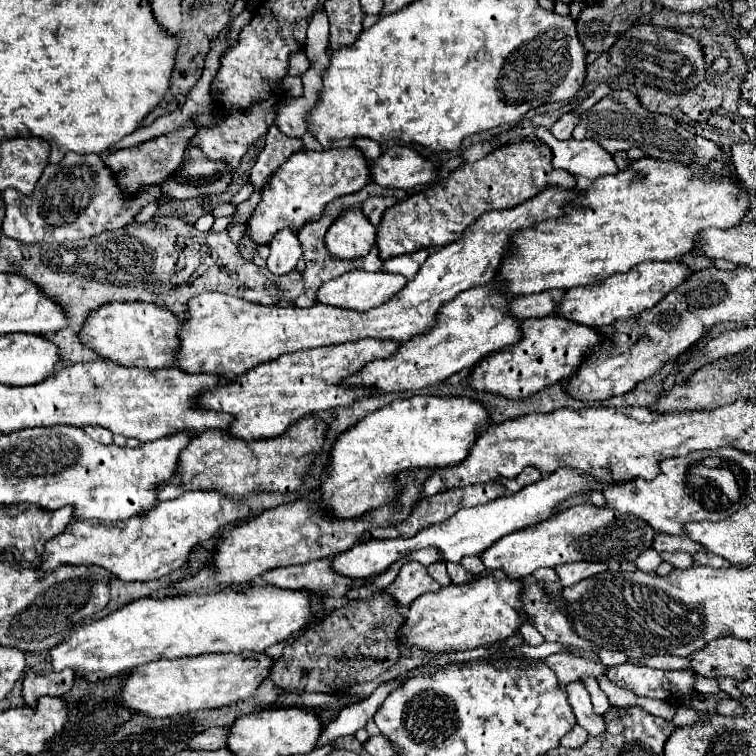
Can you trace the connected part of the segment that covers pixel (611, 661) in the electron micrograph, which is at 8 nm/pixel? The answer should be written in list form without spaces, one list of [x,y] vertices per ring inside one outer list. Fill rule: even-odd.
[[[601,648],[597,652],[600,662],[607,667],[624,663],[624,653]]]

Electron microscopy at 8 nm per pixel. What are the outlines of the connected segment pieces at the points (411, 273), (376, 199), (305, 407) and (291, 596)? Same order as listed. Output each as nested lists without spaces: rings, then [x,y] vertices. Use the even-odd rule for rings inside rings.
[[[422,248],[422,250],[416,250],[414,254],[402,254],[402,256],[394,256],[390,260],[384,262],[384,270],[386,272],[394,272],[394,274],[402,274],[406,276],[408,280],[412,280],[418,272],[418,268],[424,264],[424,260],[430,256],[430,250],[428,248]]]
[[[372,196],[372,198],[368,198],[368,200],[362,204],[362,212],[368,216],[368,220],[370,220],[374,226],[378,226],[380,220],[382,220],[384,210],[390,208],[390,206],[394,206],[394,202],[396,202],[394,196]]]
[[[366,338],[358,342],[332,344],[332,346],[292,352],[292,354],[280,356],[278,360],[272,360],[270,364],[260,364],[258,368],[254,368],[254,372],[236,376],[236,380],[230,386],[218,388],[214,392],[206,392],[200,398],[200,406],[234,414],[230,432],[244,440],[282,436],[302,416],[336,408],[336,406],[350,406],[358,400],[374,396],[376,388],[348,386],[344,384],[344,380],[356,374],[358,370],[362,370],[372,360],[394,356],[394,352],[398,352],[400,346],[402,344],[392,340]]]
[[[254,584],[244,592],[224,588],[206,596],[138,598],[100,620],[84,624],[68,640],[52,648],[52,668],[56,672],[72,668],[78,676],[98,682],[162,658],[198,656],[204,652],[264,652],[310,624],[310,596],[312,592],[308,590]]]

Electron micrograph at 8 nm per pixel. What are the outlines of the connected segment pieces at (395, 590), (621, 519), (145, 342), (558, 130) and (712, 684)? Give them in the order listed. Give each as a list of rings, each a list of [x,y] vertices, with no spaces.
[[[408,562],[400,568],[396,580],[386,588],[386,594],[392,596],[400,606],[410,606],[418,596],[438,590],[440,584],[428,576],[426,566],[420,562]]]
[[[578,504],[552,516],[550,520],[538,522],[530,528],[522,528],[522,532],[502,536],[502,540],[498,540],[498,544],[492,544],[486,552],[482,552],[480,558],[488,570],[504,570],[510,578],[522,578],[530,576],[536,568],[542,566],[554,568],[558,564],[576,560],[592,562],[624,562],[632,558],[636,560],[644,550],[650,548],[652,538],[654,530],[648,524],[644,524],[644,520],[626,516],[612,508]]]
[[[110,302],[102,306],[82,328],[82,342],[100,356],[126,366],[138,368],[172,368],[180,350],[178,332],[184,326],[174,312],[148,302]]]
[[[562,114],[562,118],[550,128],[550,132],[558,138],[558,140],[566,140],[566,138],[572,138],[572,130],[574,126],[578,124],[578,116],[574,114]]]
[[[698,676],[698,682],[696,682],[696,692],[700,692],[700,694],[720,694],[722,692],[722,688],[718,686],[718,680],[714,680],[714,678],[702,678],[702,676]]]

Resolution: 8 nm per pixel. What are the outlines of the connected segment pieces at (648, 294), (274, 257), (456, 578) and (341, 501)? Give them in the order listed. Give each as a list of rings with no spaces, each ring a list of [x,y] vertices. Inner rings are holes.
[[[642,262],[624,274],[616,274],[602,284],[592,284],[586,288],[572,288],[566,292],[556,314],[576,320],[586,326],[608,326],[616,320],[640,316],[646,308],[652,308],[662,300],[662,296],[670,294],[678,284],[682,284],[690,276],[690,268],[684,262]]]
[[[286,228],[282,232],[274,234],[274,240],[268,244],[270,256],[268,256],[268,270],[272,274],[286,274],[296,268],[302,248],[298,242],[298,236],[294,230]]]
[[[446,564],[446,566],[448,566],[448,576],[452,578],[452,584],[466,584],[466,582],[470,582],[474,578],[460,564]]]
[[[418,394],[418,396],[412,396],[412,398],[404,398],[404,400],[394,400],[392,404],[384,406],[384,408],[380,408],[380,410],[368,414],[368,416],[364,416],[356,426],[352,426],[350,430],[346,430],[344,434],[338,436],[338,440],[336,440],[336,444],[332,446],[332,452],[330,452],[332,462],[330,462],[330,466],[328,466],[328,474],[326,474],[326,478],[322,480],[322,486],[320,486],[322,498],[324,498],[324,506],[326,506],[328,512],[332,512],[332,514],[338,516],[338,518],[358,518],[358,516],[362,516],[362,514],[368,512],[368,510],[374,510],[374,508],[378,508],[378,506],[384,506],[386,502],[390,502],[390,498],[396,498],[396,496],[398,496],[398,486],[396,486],[396,480],[394,480],[398,472],[404,472],[404,470],[408,470],[408,468],[434,468],[434,466],[440,466],[440,468],[442,468],[442,466],[456,466],[456,464],[460,464],[460,462],[466,458],[466,452],[468,452],[470,446],[476,442],[478,434],[484,432],[484,430],[488,430],[488,428],[490,428],[490,412],[488,412],[488,408],[486,408],[484,404],[472,400],[472,398],[466,398],[466,396],[426,396],[426,394]]]

